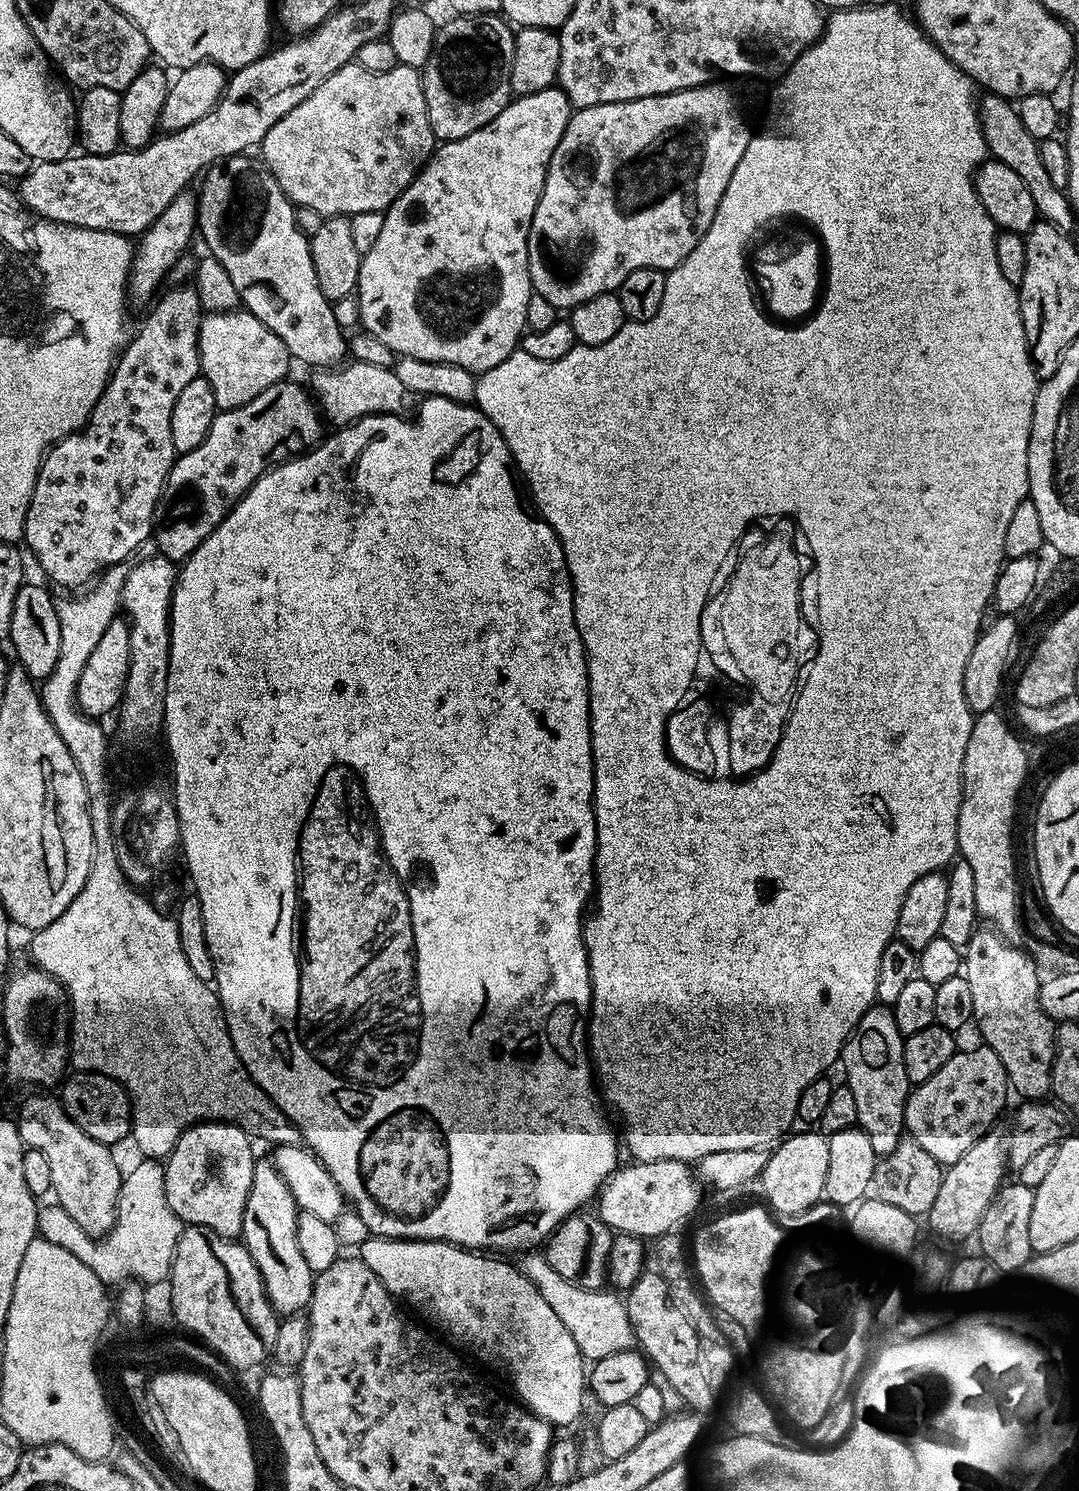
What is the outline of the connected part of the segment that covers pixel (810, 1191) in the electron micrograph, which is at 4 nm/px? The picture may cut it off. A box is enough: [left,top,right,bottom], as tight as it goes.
[758,1130,830,1218]

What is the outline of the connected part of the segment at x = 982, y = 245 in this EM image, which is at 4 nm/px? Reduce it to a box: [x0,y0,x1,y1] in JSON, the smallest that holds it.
[474,4,1038,1162]

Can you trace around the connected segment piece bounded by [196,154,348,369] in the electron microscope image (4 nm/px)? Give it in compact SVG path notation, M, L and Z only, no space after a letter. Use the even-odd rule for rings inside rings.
M244 154L234 156L223 166L209 167L203 173L196 198L199 239L208 243L207 251L222 262L230 274L239 303L285 343L293 361L301 360L304 364L312 364L313 369L339 365L348 356L348 336L345 329L338 326L331 303L318 286L318 278L314 274L314 258L308 245L309 237L298 226L296 208L282 186L278 186L274 174L259 163L251 164L248 158ZM232 176L240 176L233 188Z

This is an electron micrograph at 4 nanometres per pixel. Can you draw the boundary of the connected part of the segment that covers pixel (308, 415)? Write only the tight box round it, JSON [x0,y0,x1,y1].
[154,378,325,562]

